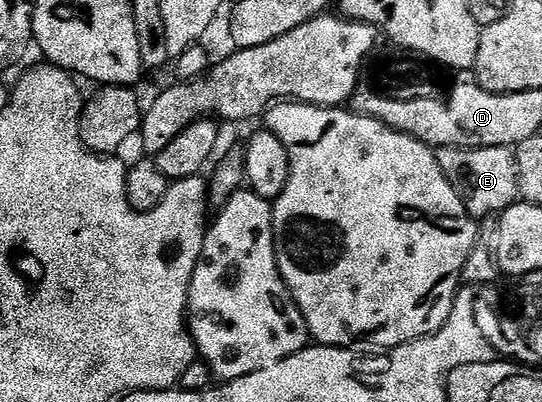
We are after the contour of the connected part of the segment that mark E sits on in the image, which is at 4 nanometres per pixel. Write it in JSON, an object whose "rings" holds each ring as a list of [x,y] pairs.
{"rings":[[[489,146],[488,148],[440,148],[435,152],[437,162],[449,178],[453,190],[465,202],[469,215],[482,218],[484,216],[499,216],[506,208],[511,208],[520,199],[519,195],[519,163],[515,160],[515,152],[509,148],[498,148]]]}

